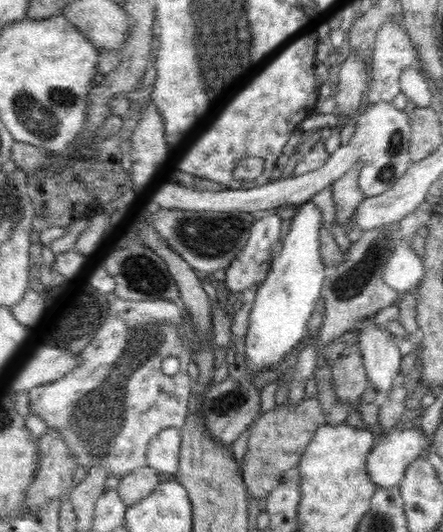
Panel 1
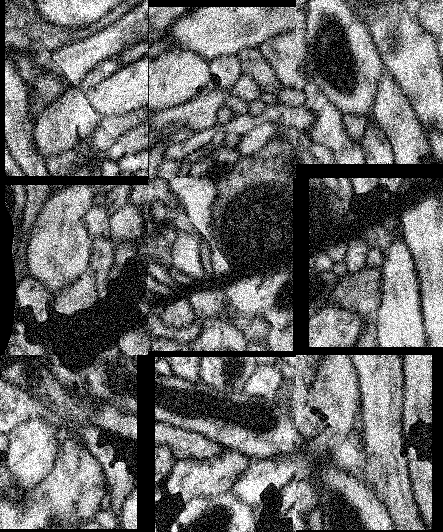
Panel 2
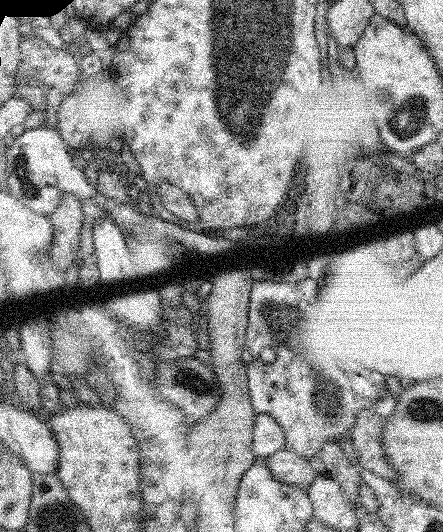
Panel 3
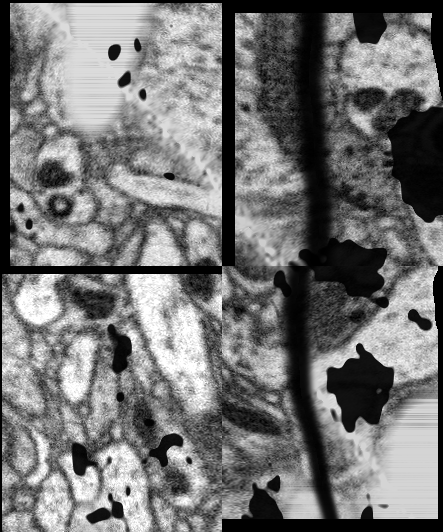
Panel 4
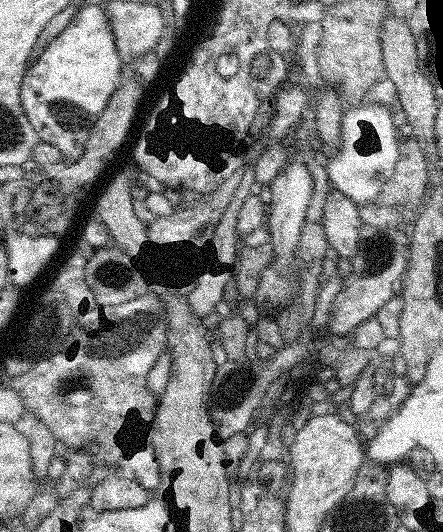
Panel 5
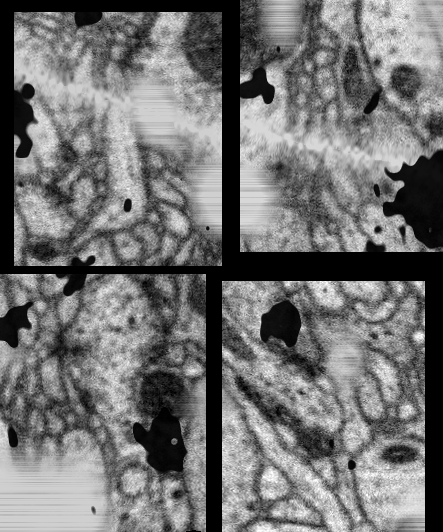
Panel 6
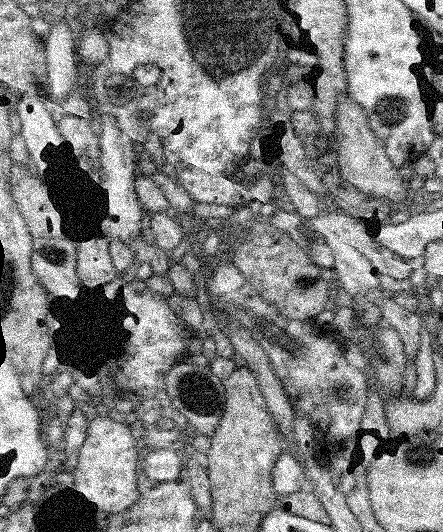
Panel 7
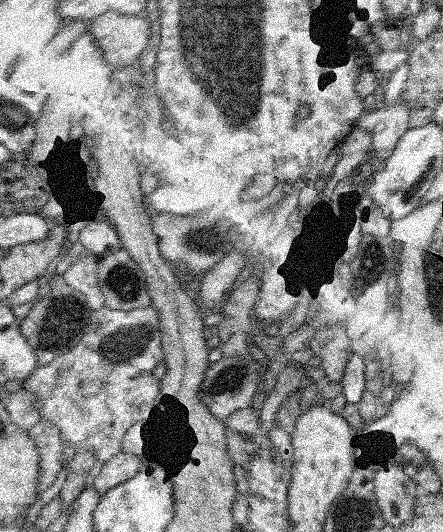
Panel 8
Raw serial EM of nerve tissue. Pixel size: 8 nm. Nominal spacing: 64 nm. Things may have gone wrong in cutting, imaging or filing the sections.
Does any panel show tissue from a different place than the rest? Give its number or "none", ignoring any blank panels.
2

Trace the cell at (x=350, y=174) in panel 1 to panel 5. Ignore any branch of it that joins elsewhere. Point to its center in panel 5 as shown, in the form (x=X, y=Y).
(x=341, y=227)

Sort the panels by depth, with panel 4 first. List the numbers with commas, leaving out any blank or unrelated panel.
4, 1, 3, 8, 5, 7, 6

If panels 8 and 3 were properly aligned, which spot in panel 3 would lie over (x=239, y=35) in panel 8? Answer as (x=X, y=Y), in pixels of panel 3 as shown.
(x=234, y=27)

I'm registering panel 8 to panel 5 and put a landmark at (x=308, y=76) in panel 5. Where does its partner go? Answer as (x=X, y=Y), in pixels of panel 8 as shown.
(x=384, y=110)

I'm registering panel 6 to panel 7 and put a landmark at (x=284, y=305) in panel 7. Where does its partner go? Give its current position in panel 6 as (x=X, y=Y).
(x=251, y=323)

